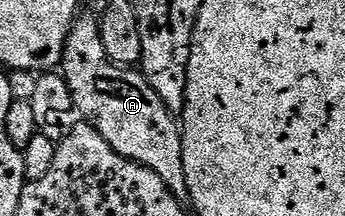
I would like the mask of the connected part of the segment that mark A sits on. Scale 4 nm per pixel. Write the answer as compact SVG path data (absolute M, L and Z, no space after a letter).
M81 16L72 25L72 31L68 33L68 39L64 45L62 75L73 94L75 113L80 118L84 117L81 119L87 120L106 139L110 148L114 148L114 152L126 156L132 162L150 168L150 172L162 176L166 188L170 188L174 197L181 200L188 198L186 168L182 164L184 136L177 115L168 111L166 104L162 104L158 92L154 92L154 88L150 88L150 84L139 69L131 66L119 66L114 60L110 60L110 56L106 56L106 48L102 45L102 36L100 35L100 24L95 17Z

